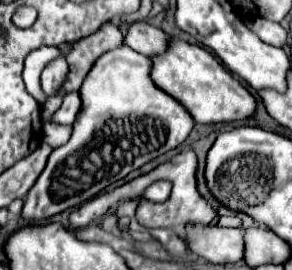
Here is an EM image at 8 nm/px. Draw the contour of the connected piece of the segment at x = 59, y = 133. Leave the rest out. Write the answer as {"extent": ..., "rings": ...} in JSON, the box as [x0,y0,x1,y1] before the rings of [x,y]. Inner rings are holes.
{"extent":[43,124,71,148],"rings":[[[45,124],[43,126],[43,142],[47,142],[51,148],[63,146],[71,136],[71,126],[63,124]]]}

